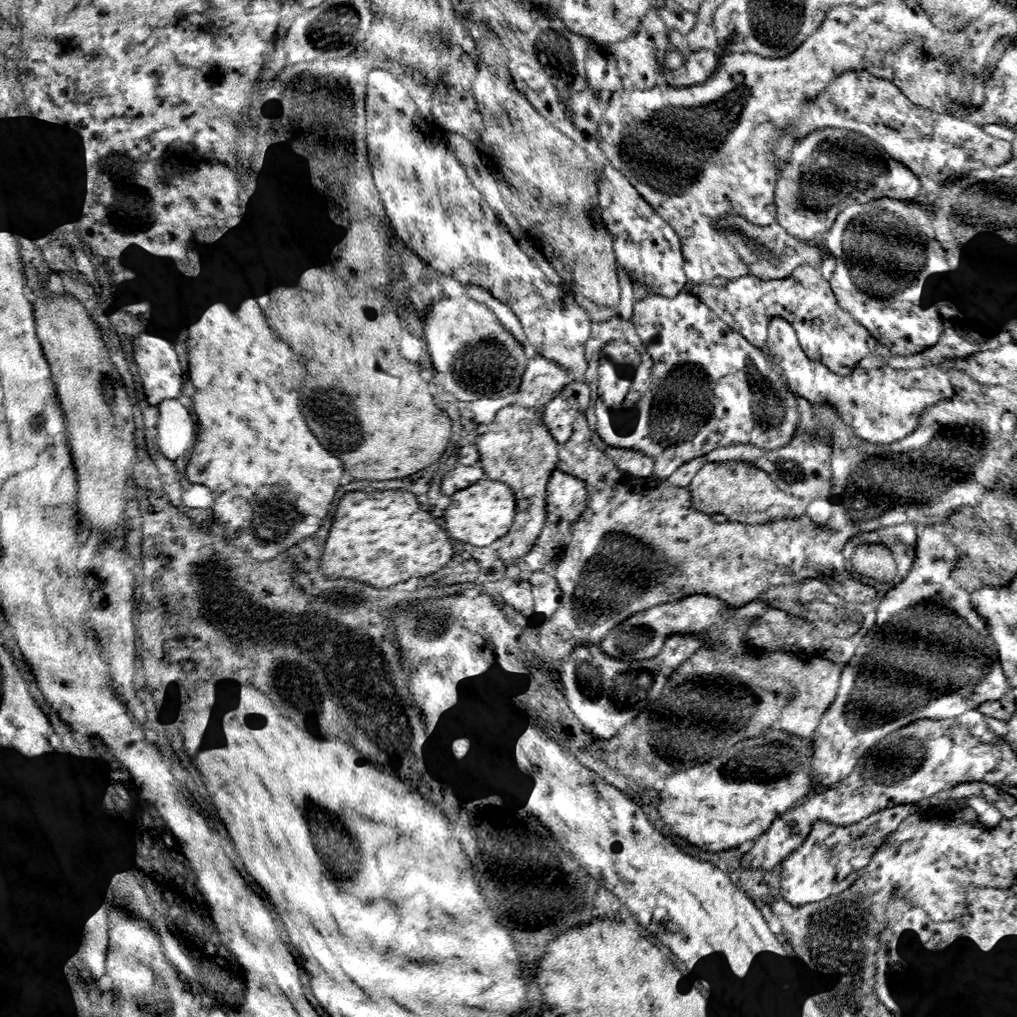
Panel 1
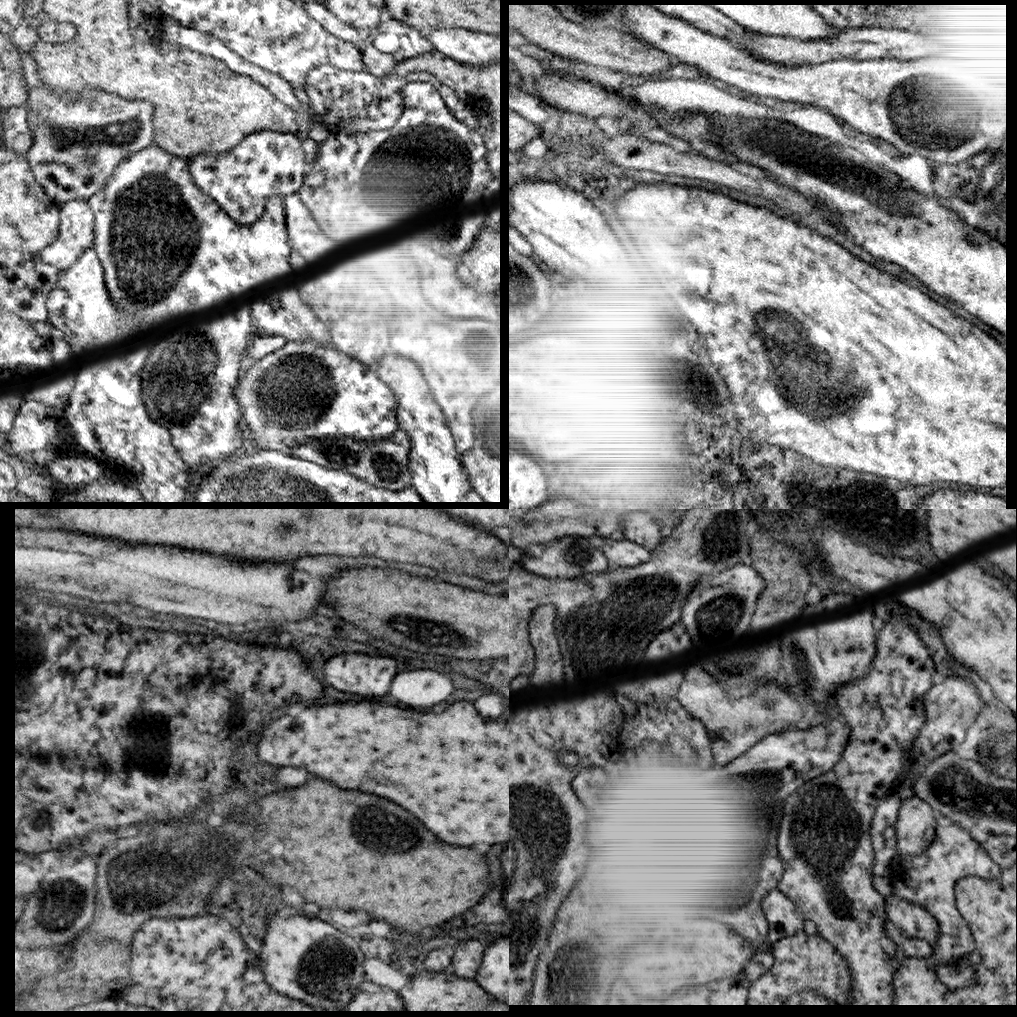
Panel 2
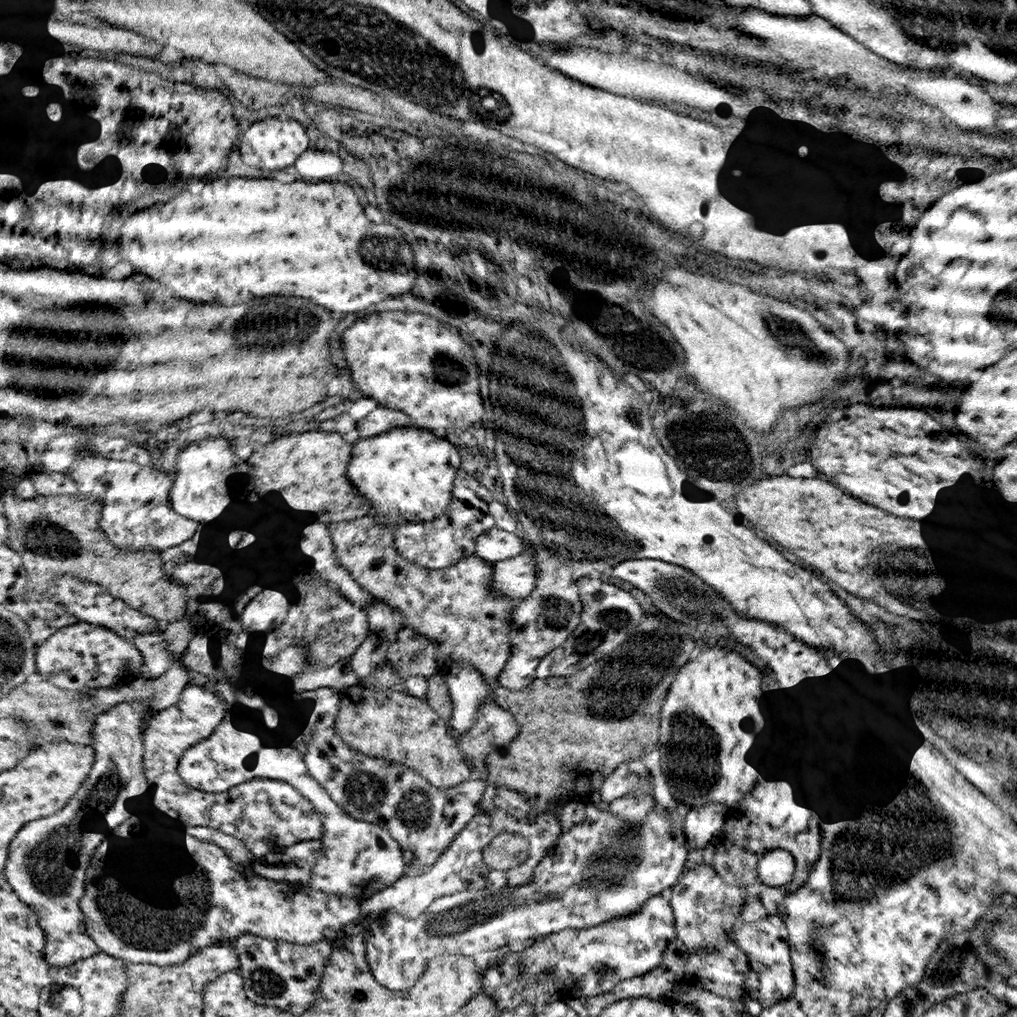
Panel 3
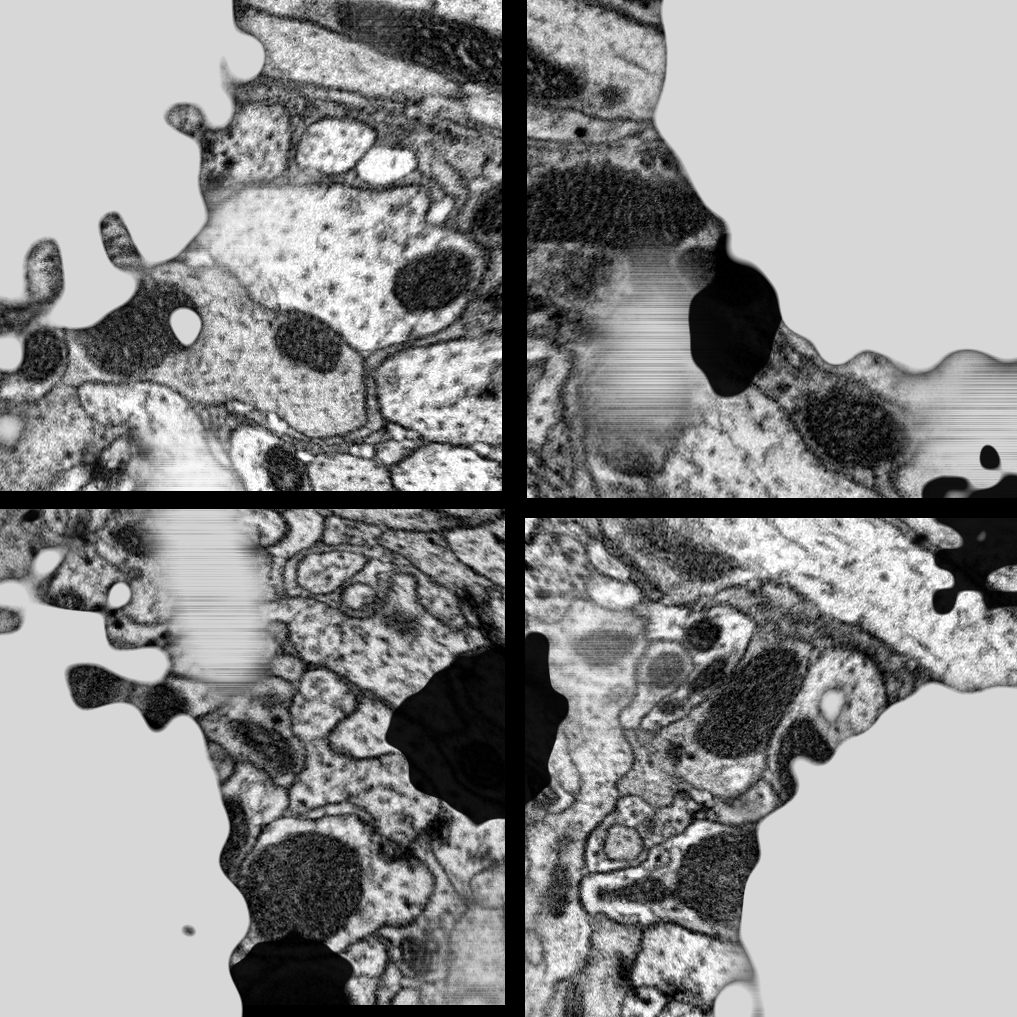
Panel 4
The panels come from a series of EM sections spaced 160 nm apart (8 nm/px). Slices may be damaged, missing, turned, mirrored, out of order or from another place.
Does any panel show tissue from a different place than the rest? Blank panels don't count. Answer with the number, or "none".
none

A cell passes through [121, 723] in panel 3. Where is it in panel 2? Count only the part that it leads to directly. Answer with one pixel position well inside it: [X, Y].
[190, 386]

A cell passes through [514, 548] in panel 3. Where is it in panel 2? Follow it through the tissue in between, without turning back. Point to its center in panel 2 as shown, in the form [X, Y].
[619, 552]

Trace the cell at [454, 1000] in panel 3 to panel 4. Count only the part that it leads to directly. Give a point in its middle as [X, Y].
[585, 671]

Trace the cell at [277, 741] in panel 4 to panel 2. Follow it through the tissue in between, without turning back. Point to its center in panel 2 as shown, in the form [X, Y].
[277, 308]

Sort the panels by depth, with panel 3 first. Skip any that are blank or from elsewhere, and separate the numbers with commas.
3, 4, 1, 2

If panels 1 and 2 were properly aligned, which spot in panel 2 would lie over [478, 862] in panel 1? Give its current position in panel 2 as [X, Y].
[810, 454]

